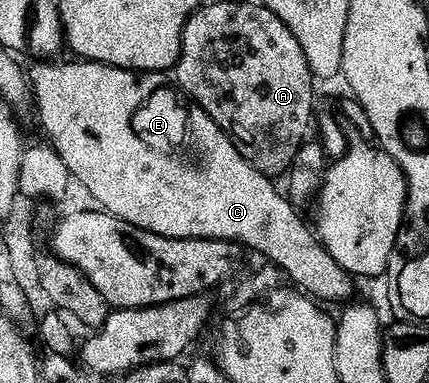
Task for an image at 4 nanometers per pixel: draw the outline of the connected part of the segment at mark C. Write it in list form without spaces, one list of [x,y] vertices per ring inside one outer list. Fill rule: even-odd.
[[[34,61],[31,67],[28,67],[28,82],[32,92],[32,103],[38,106],[38,119],[42,122],[42,127],[46,130],[48,143],[53,147],[55,153],[64,161],[70,172],[73,182],[83,187],[92,198],[95,199],[97,206],[103,211],[112,213],[123,223],[130,223],[133,227],[139,227],[142,231],[151,231],[164,237],[173,239],[229,239],[243,248],[251,247],[254,251],[259,251],[262,255],[267,255],[269,262],[279,268],[287,280],[294,285],[299,291],[305,292],[306,295],[313,297],[315,300],[323,299],[326,303],[345,304],[351,298],[350,294],[354,291],[355,280],[351,272],[345,271],[341,265],[334,260],[330,254],[327,244],[322,243],[316,236],[310,232],[310,227],[304,220],[298,216],[299,208],[290,201],[283,192],[278,192],[274,188],[275,180],[262,171],[258,171],[248,160],[241,155],[239,149],[230,140],[229,135],[202,109],[194,105],[189,108],[188,118],[190,121],[190,131],[195,137],[194,151],[202,154],[198,163],[190,163],[186,159],[163,159],[162,155],[156,155],[154,151],[146,150],[142,142],[136,141],[136,133],[132,133],[132,113],[136,106],[134,99],[134,79],[135,72],[129,71],[126,67],[113,67],[107,63],[96,63],[93,61],[74,61],[78,63],[54,63],[58,61]]]

